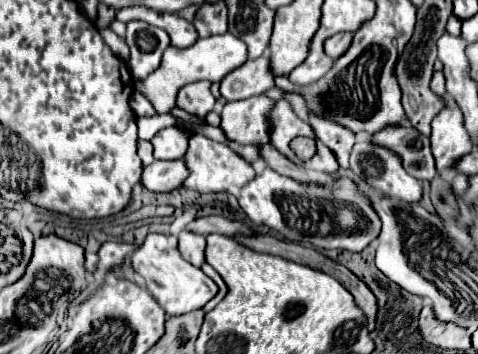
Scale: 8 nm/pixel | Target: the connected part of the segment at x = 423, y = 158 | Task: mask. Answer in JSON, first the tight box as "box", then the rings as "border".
{"box":[372,124,436,180],"border":[[[410,124],[386,126],[372,136],[372,142],[400,154],[402,164],[410,176],[418,180],[432,180],[436,176],[430,140],[424,134],[418,134],[418,130],[414,130]]]}

